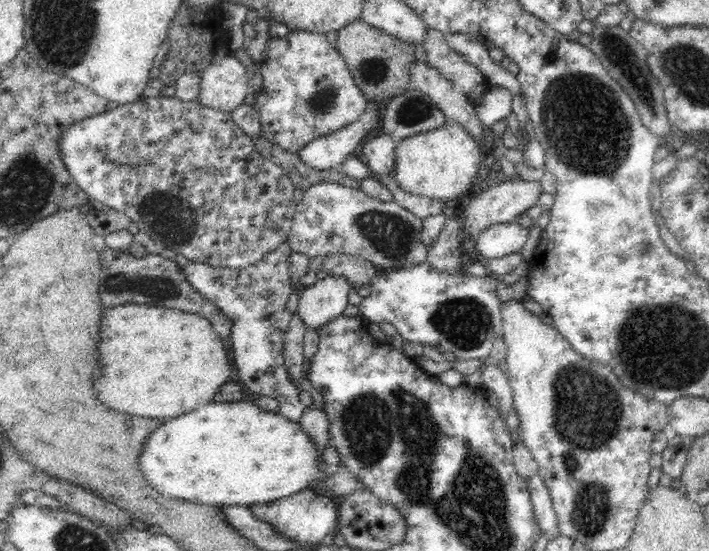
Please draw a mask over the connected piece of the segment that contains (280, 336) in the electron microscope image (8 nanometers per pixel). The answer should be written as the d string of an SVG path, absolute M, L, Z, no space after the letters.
M282 242L281 246L273 252L270 252L262 261L252 264L247 268L214 268L208 264L190 263L183 266L186 280L199 292L204 298L211 300L232 321L230 328L230 348L234 352L234 364L238 370L238 380L254 394L254 396L268 396L277 400L279 404L279 413L292 422L300 422L305 407L298 398L299 388L289 377L289 372L284 366L283 348L286 332L289 332L292 313L286 309L288 296L294 290L291 276L289 275L289 257L291 256L290 245Z

